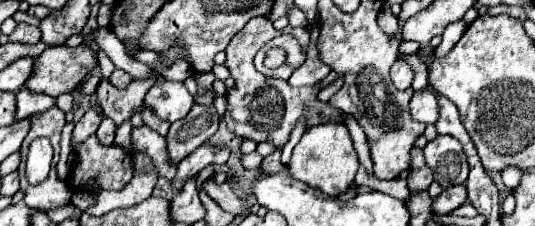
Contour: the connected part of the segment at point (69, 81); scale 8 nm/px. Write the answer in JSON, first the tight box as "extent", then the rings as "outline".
{"extent":[25,42,97,96],"outline":[[[85,42],[75,48],[67,44],[51,46],[37,58],[35,74],[31,74],[31,82],[25,88],[49,96],[73,92],[95,66],[97,52]]]}

